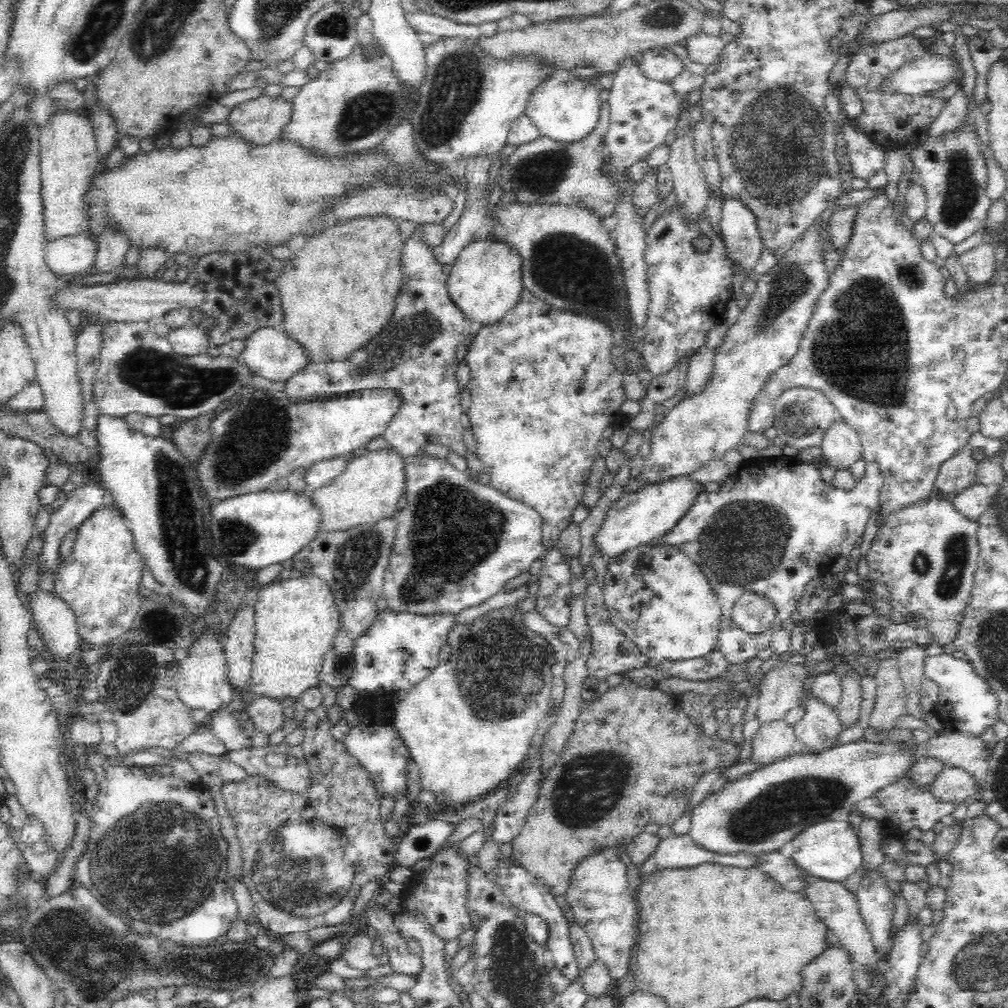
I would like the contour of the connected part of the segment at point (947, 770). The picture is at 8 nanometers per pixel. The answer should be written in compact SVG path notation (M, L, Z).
M947 765L940 771L930 787L936 798L956 805L971 796L976 786L976 777L970 772Z

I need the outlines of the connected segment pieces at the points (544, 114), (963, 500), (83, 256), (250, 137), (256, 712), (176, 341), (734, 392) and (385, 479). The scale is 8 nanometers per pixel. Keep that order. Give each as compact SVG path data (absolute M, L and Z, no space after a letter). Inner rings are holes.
M546 72L539 81L528 92L523 113L532 120L540 134L560 141L586 136L598 120L600 87L582 83L567 72Z
M972 482L962 492L955 494L952 502L961 514L977 521L980 516L984 515L984 512L991 508L993 496L992 486Z
M89 234L59 239L44 248L45 263L52 272L77 273L94 265L98 243Z
M262 95L232 107L225 122L233 136L237 136L244 144L256 148L256 146L266 146L279 138L281 128L289 121L290 113L291 104L281 96L271 98Z
M257 696L247 708L250 720L258 731L268 734L282 729L284 707L280 699Z
M194 321L173 328L167 336L174 352L186 356L198 356L206 353L209 344L209 333L206 333Z
M815 223L790 248L790 250L768 272L755 276L756 289L749 294L748 303L728 324L720 344L711 350L712 368L705 383L691 393L686 392L678 404L670 410L658 412L652 428L648 428L645 436L650 441L648 454L638 474L631 476L632 484L638 491L673 476L690 475L697 472L706 462L718 460L724 454L734 449L746 434L746 417L749 402L760 390L765 376L776 370L780 365L788 362L797 351L797 346L804 329L808 326L812 316L812 305L816 297L827 287L829 274L822 261L821 244L824 242L820 234L820 224Z
M395 450L369 452L361 458L350 460L340 477L334 478L323 488L310 492L310 505L319 516L315 534L346 532L350 528L392 518L404 492L402 466L402 458Z

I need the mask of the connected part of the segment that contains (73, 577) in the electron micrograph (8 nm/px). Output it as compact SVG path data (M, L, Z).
M112 507L100 508L78 527L72 552L63 558L56 578L55 594L74 615L80 641L88 648L103 651L128 632L136 616L140 595L138 585L144 567L142 556L133 547L133 536L124 518Z

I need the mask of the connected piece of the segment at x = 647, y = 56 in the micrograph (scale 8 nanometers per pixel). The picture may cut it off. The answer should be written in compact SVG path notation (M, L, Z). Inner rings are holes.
M666 48L648 50L643 54L639 67L646 77L666 83L672 82L685 68L682 58Z

